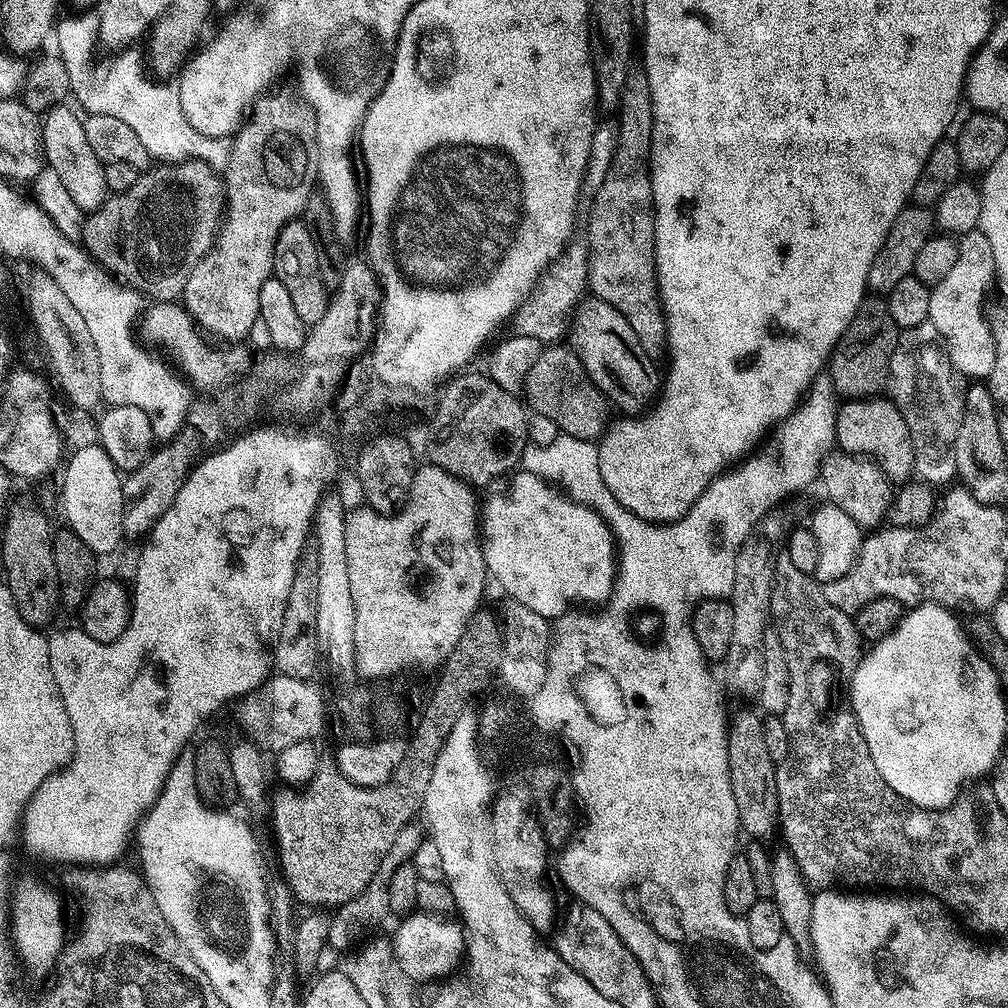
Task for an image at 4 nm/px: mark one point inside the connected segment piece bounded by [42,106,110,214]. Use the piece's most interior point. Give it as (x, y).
(66, 152)

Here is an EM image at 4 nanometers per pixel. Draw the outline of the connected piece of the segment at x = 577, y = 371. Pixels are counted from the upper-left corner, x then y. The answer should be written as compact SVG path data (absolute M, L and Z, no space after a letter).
M560 346L545 347L538 354L538 362L530 366L522 383L523 399L533 413L536 411L538 415L553 420L560 427L557 429L561 433L592 440L605 431L609 419L609 401L598 390L598 386L594 386L571 347L558 347Z

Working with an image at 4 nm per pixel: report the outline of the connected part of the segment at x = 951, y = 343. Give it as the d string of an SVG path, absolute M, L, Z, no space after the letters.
M977 230L959 237L958 259L954 261L953 268L946 273L946 278L942 278L942 282L931 285L927 323L936 327L950 362L964 378L987 378L994 368L994 338L983 304L984 291L988 283L993 283L995 274L990 238Z

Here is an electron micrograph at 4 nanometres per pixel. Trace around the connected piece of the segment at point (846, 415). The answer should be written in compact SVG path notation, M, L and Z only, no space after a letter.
M891 399L844 400L836 409L836 443L839 451L855 452L873 460L893 482L907 481L913 475L914 450L910 430L906 430L906 418L902 418Z

